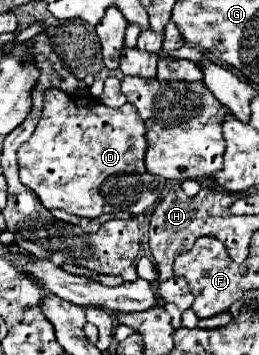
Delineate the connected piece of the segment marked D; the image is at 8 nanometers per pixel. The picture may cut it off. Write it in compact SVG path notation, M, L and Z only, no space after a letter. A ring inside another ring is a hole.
M52 87L44 93L44 109L36 131L18 149L20 181L38 195L46 209L64 209L82 217L98 217L102 213L118 211L140 215L154 205L164 191L164 179L146 171L144 155L144 121L130 103L122 105L120 109L110 109L94 97L76 97Z

